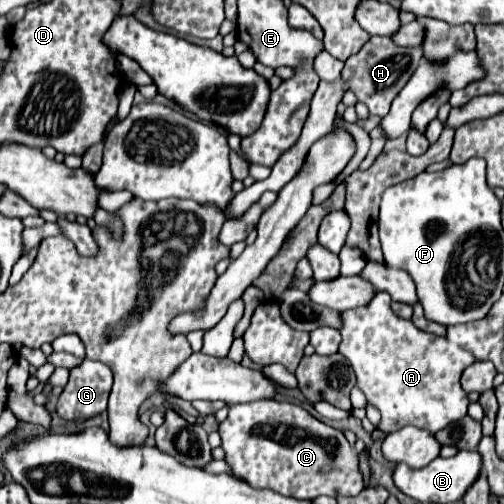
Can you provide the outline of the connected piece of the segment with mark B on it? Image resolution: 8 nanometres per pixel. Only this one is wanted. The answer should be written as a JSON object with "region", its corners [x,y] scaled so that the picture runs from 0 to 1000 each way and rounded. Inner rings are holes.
{"region":[[[911,895],[907,903],[879,911],[867,907],[859,911],[851,923],[843,923],[839,931],[815,935],[808,923],[792,923],[784,927],[780,950],[784,962],[812,986],[827,990],[827,994],[851,994],[851,998],[899,998],[919,990],[919,982],[927,978],[927,970],[935,966],[935,958],[942,958],[942,950],[950,946],[958,931],[958,911],[946,895]]]}

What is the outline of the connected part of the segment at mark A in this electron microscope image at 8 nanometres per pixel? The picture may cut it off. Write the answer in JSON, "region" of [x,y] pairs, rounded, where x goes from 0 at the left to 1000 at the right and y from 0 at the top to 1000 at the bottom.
{"region":[[[744,577],[744,593],[736,593],[736,601],[685,617],[677,625],[681,625],[681,649],[677,649],[681,673],[673,681],[673,700],[692,712],[708,744],[708,768],[724,780],[728,800],[752,812],[756,855],[780,859],[808,843],[819,843],[855,855],[855,863],[863,863],[891,839],[903,839],[927,823],[931,796],[927,780],[915,772],[911,752],[919,732],[942,716],[942,708],[931,696],[891,681],[883,669],[831,657],[815,637],[788,629],[776,613],[776,589],[760,577]]]}

